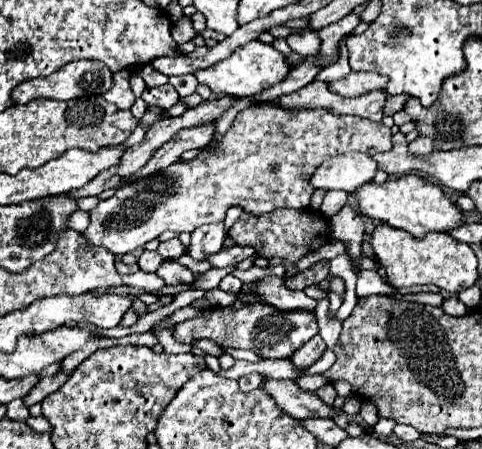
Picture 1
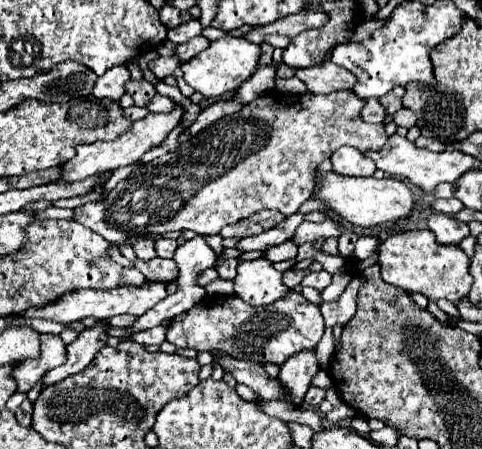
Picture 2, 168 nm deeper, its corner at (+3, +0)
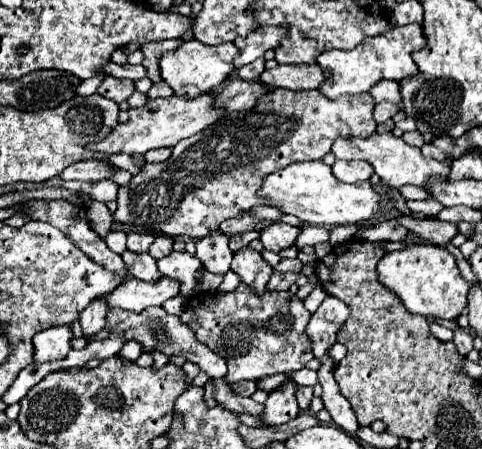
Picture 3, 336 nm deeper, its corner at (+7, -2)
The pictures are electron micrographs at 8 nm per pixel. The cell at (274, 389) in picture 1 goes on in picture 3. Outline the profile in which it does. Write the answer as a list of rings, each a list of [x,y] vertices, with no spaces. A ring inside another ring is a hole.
[[[152,306],[140,314],[132,314],[132,312],[120,310],[120,308],[116,308],[116,310],[110,308],[106,314],[106,328],[110,328],[110,334],[120,334],[126,342],[130,342],[130,340],[138,342],[142,348],[146,348],[146,352],[158,350],[166,356],[182,356],[182,358],[194,362],[210,378],[224,378],[224,374],[226,374],[224,358],[220,358],[216,352],[208,350],[208,346],[198,342],[194,332],[188,330],[188,326],[182,324],[178,316],[164,312],[162,306]]]

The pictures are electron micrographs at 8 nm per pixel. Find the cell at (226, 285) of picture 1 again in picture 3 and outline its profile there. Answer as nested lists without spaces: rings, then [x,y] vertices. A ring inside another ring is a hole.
[[[206,236],[196,244],[196,256],[208,272],[226,274],[232,262],[232,250],[228,248],[228,236]]]

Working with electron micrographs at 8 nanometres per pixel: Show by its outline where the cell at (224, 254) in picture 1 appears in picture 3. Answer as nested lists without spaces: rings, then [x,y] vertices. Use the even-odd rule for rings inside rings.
[[[276,222],[268,228],[262,230],[262,244],[266,250],[272,250],[272,252],[280,252],[284,248],[290,248],[294,246],[296,238],[300,234],[300,228],[298,226],[290,226],[290,224],[282,224],[282,222]]]

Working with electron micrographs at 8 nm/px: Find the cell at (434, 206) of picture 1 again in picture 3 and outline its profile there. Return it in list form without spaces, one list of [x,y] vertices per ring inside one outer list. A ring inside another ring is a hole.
[[[322,160],[290,164],[274,174],[268,174],[262,182],[260,196],[268,200],[268,206],[278,208],[282,214],[292,214],[310,226],[362,224],[378,214],[378,194],[370,182],[344,184],[336,180],[330,166]]]

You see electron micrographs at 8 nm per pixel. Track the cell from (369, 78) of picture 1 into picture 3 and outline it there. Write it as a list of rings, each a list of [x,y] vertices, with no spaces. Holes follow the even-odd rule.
[[[316,64],[276,66],[260,74],[262,84],[274,86],[274,88],[288,88],[288,90],[312,90],[312,88],[318,88],[322,80],[324,80],[324,74]]]

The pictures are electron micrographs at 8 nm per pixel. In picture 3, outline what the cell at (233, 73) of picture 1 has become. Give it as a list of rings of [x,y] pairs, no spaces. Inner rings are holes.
[[[184,40],[176,50],[164,52],[158,66],[162,80],[174,90],[174,94],[192,98],[194,94],[204,94],[204,90],[216,90],[232,72],[234,56],[236,56],[236,46],[232,42],[208,46],[196,40]]]

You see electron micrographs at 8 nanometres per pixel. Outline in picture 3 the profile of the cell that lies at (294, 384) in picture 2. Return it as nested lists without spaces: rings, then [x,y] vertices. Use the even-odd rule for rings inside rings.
[[[288,380],[284,386],[280,386],[278,390],[274,390],[270,394],[270,398],[264,402],[264,410],[260,414],[260,420],[264,426],[284,424],[298,416],[300,408],[296,406],[294,390],[296,390],[296,384],[292,380]]]

